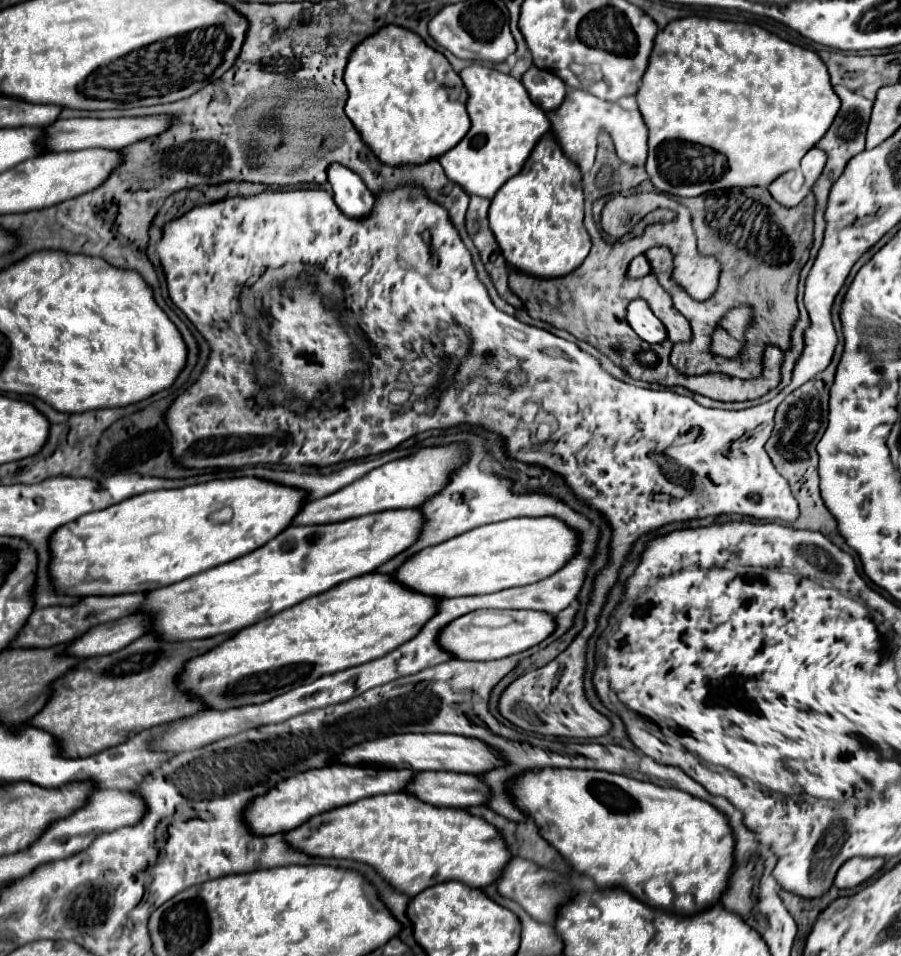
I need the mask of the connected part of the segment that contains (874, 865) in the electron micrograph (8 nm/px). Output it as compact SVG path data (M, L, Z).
M853 857L841 865L833 885L837 889L853 889L867 881L877 869L881 869L883 863L885 863L883 857Z

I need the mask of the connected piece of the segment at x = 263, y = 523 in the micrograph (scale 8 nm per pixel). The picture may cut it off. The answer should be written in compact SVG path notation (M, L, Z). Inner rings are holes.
M259 477L213 479L207 483L189 485L181 489L147 491L129 497L119 505L111 505L103 511L87 513L79 517L75 523L67 523L67 527L55 531L55 539L51 539L51 551L53 551L51 575L55 579L59 593L79 595L79 597L119 595L119 593L153 591L159 587L167 587L263 547L293 523L293 519L305 507L307 497L309 493L299 487L289 487ZM223 505L229 505L235 511L235 517L225 525L211 527L207 515L211 513L211 509Z

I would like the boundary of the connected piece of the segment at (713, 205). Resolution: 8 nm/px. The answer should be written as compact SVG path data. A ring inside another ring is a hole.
M747 187L747 189L729 189L729 191L711 191L707 195L699 195L693 199L681 199L681 203L689 205L693 211L693 227L699 239L699 251L703 255L711 255L721 263L719 287L713 297L705 301L693 299L685 289L681 289L671 275L667 275L667 259L673 259L671 251L665 247L653 247L647 251L647 259L651 263L651 271L657 275L659 283L673 297L675 307L687 317L691 323L691 339L683 343L675 343L671 351L671 363L685 375L703 375L703 373L725 373L739 379L755 379L761 375L763 367L759 361L759 353L765 353L767 345L775 345L781 351L791 349L791 329L799 321L797 309L797 283L803 265L809 259L809 251L813 245L813 213L815 213L815 197L809 195L799 207L779 207L771 193L763 187ZM749 305L755 313L755 325L747 331L745 339L745 357L733 361L719 357L711 351L711 335L725 315L725 311Z

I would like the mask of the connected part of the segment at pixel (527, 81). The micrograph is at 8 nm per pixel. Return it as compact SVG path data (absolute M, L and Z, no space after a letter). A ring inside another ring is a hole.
M531 67L523 75L521 83L525 85L527 93L531 95L531 101L535 105L539 105L543 111L555 111L567 95L567 87L557 75L537 69L537 67Z

